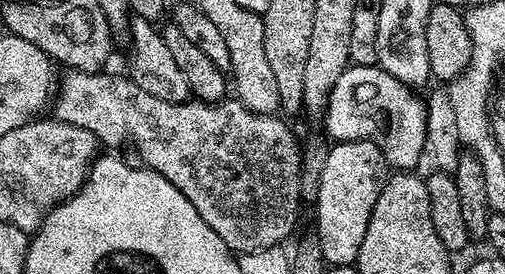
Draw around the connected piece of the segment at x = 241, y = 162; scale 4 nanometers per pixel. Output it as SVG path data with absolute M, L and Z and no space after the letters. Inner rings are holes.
M65 72L65 77L63 74L59 78L58 88L54 94L54 109L56 105L55 120L62 123L70 123L74 127L82 127L86 131L90 131L95 135L97 142L101 146L124 145L129 141L136 148L137 155L144 160L141 162L147 168L152 169L158 175L162 175L170 183L174 183L174 187L178 187L178 191L182 191L182 195L186 195L186 199L190 199L190 203L194 203L194 211L198 211L198 215L202 215L206 227L210 227L210 231L214 231L214 235L218 235L218 239L222 239L222 243L226 243L226 247L232 250L233 254L253 253L254 251L269 249L275 245L283 246L285 244L284 240L295 231L296 220L300 217L300 209L302 210L300 199L302 145L299 140L296 142L296 137L292 134L292 129L286 122L279 121L279 116L270 113L251 113L239 99L225 99L215 103L189 99L185 102L170 103L166 99L157 99L156 96L150 95L141 85L134 83L131 77L127 75L119 77L116 73L108 72Z

